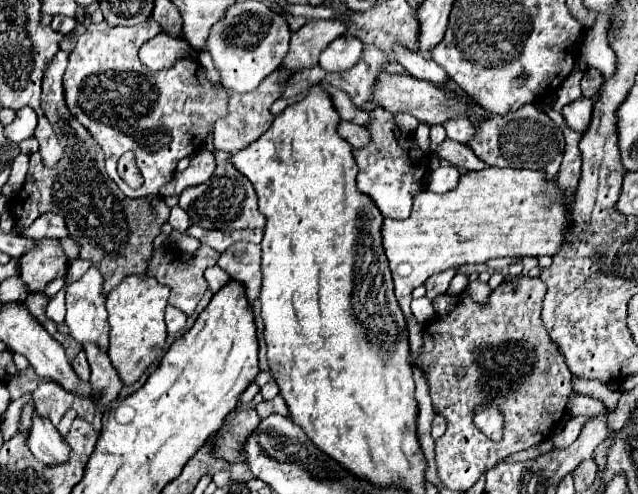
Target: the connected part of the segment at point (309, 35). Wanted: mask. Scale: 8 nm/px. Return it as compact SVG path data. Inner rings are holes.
M308 20L298 32L292 34L290 52L286 54L286 64L282 66L290 68L290 72L316 66L322 48L346 34L346 30L348 26L344 20Z

